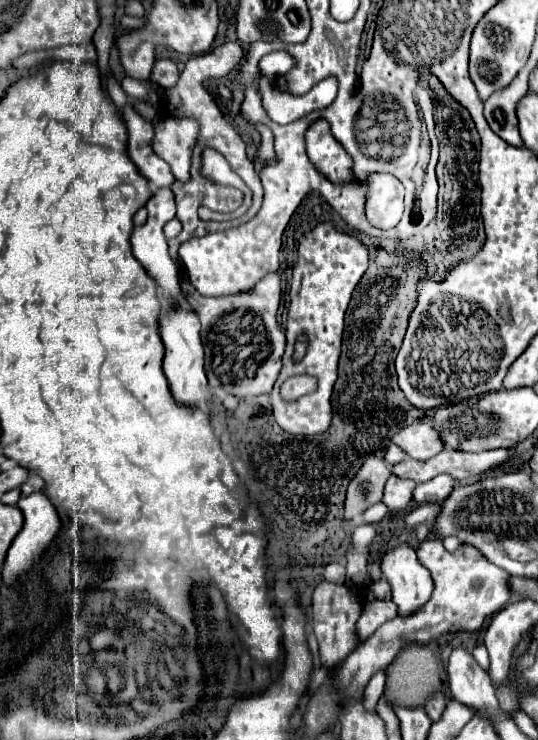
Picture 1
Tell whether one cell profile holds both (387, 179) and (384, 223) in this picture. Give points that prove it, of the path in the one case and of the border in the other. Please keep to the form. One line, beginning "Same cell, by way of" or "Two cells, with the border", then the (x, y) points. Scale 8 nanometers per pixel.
Same cell, by way of (382, 201)

